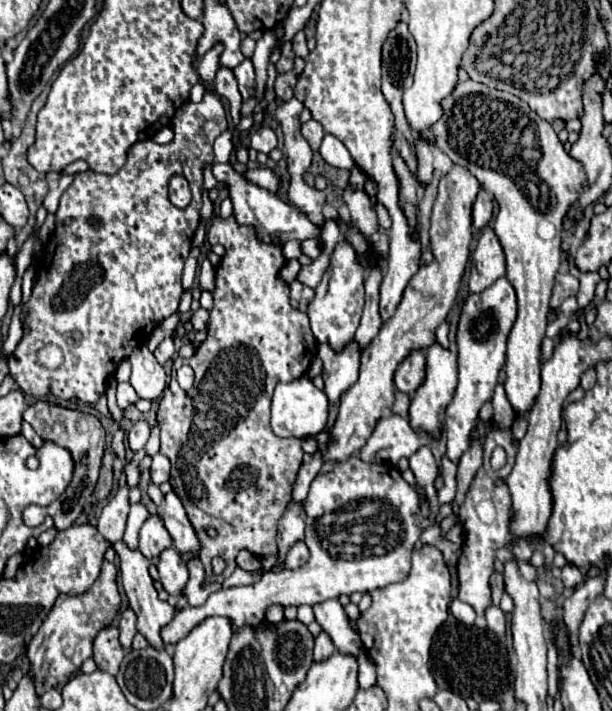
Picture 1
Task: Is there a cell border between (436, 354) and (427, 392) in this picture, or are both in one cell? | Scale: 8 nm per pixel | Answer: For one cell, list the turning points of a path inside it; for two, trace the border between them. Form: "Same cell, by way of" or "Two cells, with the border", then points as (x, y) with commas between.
Same cell, by way of (435, 373)

